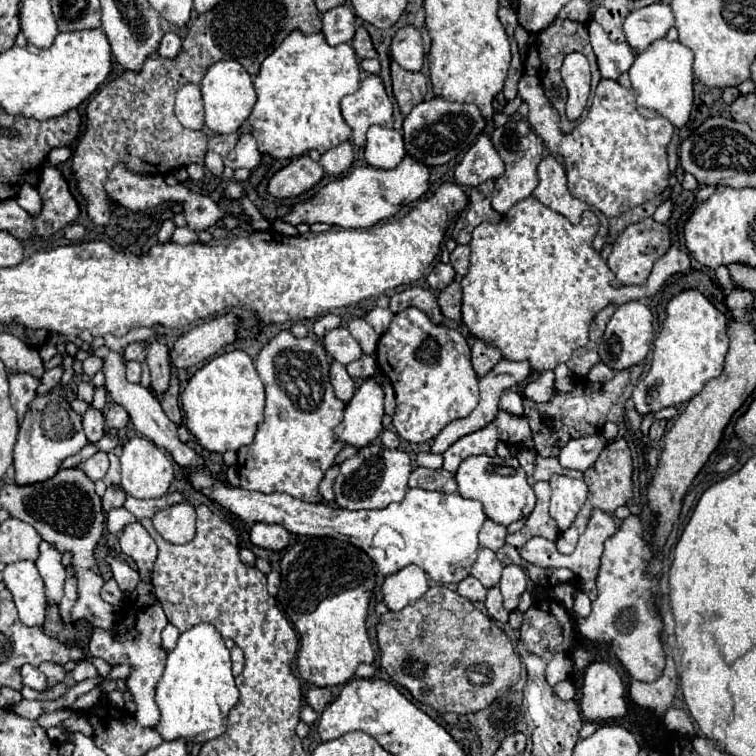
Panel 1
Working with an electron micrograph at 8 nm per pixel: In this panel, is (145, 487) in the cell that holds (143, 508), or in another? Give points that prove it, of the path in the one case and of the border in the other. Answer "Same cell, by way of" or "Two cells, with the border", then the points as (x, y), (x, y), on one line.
Two cells, with the border (126, 495), (133, 496), (133, 498), (138, 499), (155, 499), (161, 498), (161, 496), (168, 494), (170, 491)

